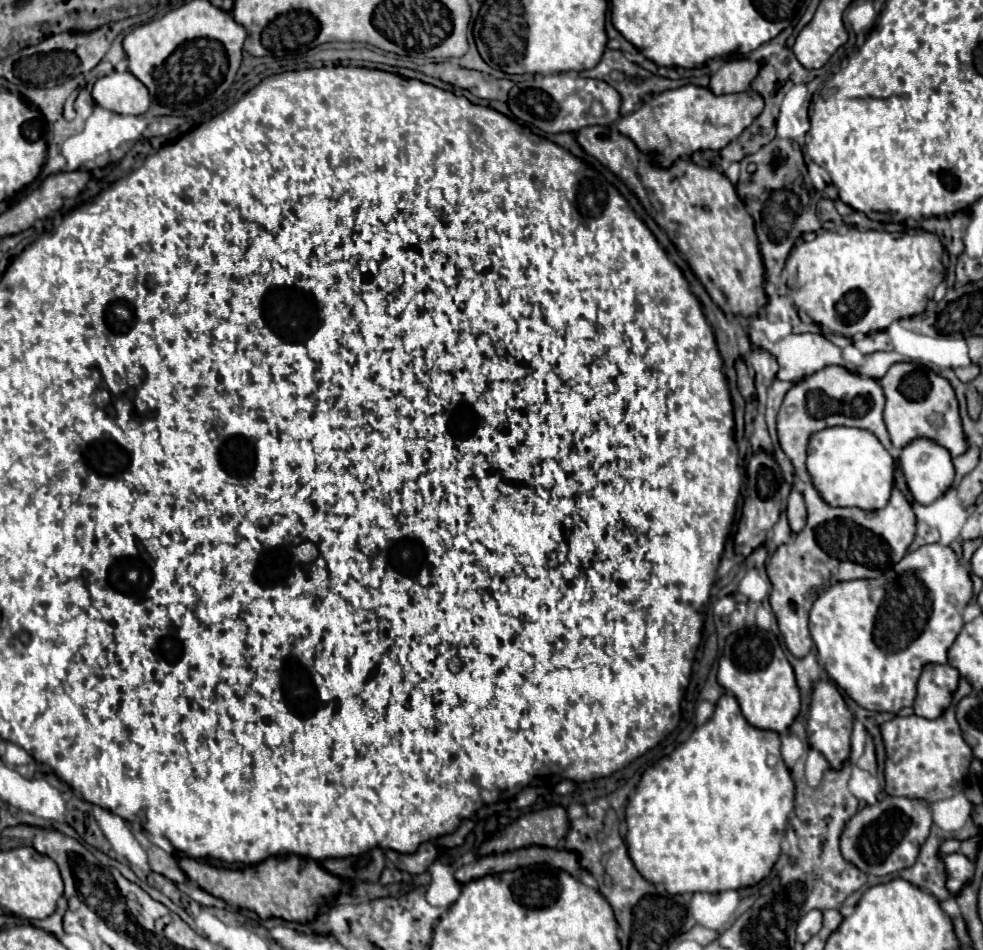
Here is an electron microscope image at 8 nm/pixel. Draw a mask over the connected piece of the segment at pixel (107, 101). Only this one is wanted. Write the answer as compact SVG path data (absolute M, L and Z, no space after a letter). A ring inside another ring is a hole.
M112 72L96 80L92 96L96 104L116 114L144 114L150 106L148 88L130 72Z

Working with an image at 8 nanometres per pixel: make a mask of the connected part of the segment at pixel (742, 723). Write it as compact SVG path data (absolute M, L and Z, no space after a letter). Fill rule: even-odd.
M724 694L718 702L716 702L716 710L712 714L712 718L702 724L700 728L696 728L692 732L692 736L680 744L670 756L662 758L658 764L650 766L638 786L636 792L632 794L628 808L626 808L626 824L628 824L628 834L626 834L626 842L628 842L628 854L632 858L632 862L636 864L636 870L646 878L652 880L654 884L664 884L664 888L672 894L680 894L680 892L722 892L722 890L738 890L738 888L746 888L752 886L756 882L760 882L762 878L766 878L774 866L774 862L780 856L780 842L784 838L786 832L786 824L788 824L788 814L794 808L794 780L790 776L790 770L786 768L782 754L780 754L780 736L772 730L760 730L754 728L746 722L746 718L740 714L740 706L736 696L732 694Z

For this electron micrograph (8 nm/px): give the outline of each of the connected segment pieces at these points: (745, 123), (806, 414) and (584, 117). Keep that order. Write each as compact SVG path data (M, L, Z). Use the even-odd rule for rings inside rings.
M684 84L652 96L636 112L622 116L618 130L632 138L642 152L654 152L658 166L670 166L680 156L690 156L698 150L724 148L754 122L762 108L764 98L756 90L716 96L710 92L710 88Z
M826 366L794 384L778 412L778 440L784 452L806 452L810 434L830 426L854 426L870 430L880 442L890 442L884 418L884 392L872 378L862 378L842 366Z
M566 72L550 74L550 76L534 76L530 80L516 82L508 94L508 108L512 114L546 132L546 134L558 134L558 132L578 132L586 126L610 126L620 116L620 94L606 82L592 80L592 78L572 78ZM598 100L604 106L604 116L592 116L590 104Z

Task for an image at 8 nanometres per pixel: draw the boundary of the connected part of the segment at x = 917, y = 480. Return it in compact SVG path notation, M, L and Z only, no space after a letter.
M916 438L910 444L906 444L902 448L898 464L906 476L906 484L912 492L914 500L920 504L932 504L936 498L940 498L950 488L950 484L954 480L954 466L952 466L950 452L944 446L940 446L928 438Z

